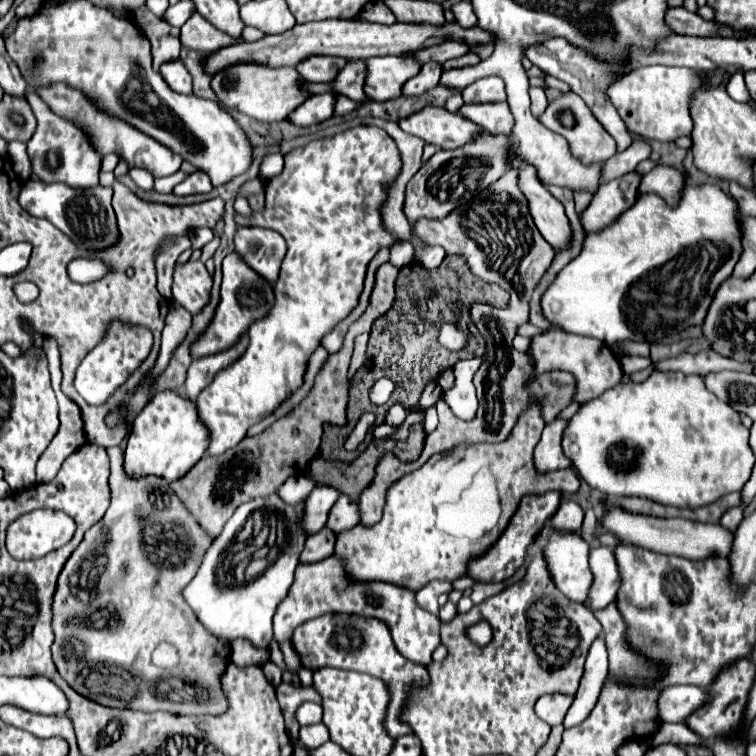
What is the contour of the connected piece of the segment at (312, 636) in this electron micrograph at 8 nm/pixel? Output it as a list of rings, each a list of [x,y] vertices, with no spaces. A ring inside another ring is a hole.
[[[325,614],[321,618],[309,620],[295,628],[293,634],[293,648],[297,650],[301,664],[309,670],[319,670],[325,666],[341,668],[341,670],[355,670],[365,672],[375,678],[381,678],[389,692],[391,692],[391,704],[389,712],[385,716],[385,728],[391,738],[399,738],[405,734],[411,734],[413,730],[409,724],[401,722],[401,708],[405,706],[405,700],[413,686],[427,686],[429,684],[429,672],[425,666],[405,660],[391,640],[391,632],[385,622],[377,618],[365,618],[365,616],[349,616],[349,614]]]

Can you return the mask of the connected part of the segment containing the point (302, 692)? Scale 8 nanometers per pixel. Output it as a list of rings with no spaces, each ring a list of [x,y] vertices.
[[[282,682],[276,688],[276,696],[285,720],[285,726],[290,736],[299,737],[300,726],[295,718],[295,712],[304,700],[312,700],[321,704],[321,697],[313,687],[294,687],[292,684]]]

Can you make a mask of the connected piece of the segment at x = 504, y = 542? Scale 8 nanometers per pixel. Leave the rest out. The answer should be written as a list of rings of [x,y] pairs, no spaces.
[[[557,490],[539,494],[539,496],[533,496],[533,494],[523,496],[517,512],[513,514],[507,530],[501,534],[497,544],[493,544],[493,548],[489,548],[489,552],[485,556],[481,556],[469,564],[469,576],[473,576],[477,582],[501,582],[501,580],[507,580],[509,576],[513,576],[513,572],[517,572],[517,568],[521,568],[525,564],[527,548],[537,538],[537,532],[541,532],[541,528],[547,524],[547,520],[557,512],[559,502],[561,502],[561,492],[557,492]]]

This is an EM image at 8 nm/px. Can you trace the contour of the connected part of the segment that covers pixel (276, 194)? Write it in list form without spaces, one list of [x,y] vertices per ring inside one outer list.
[[[357,126],[357,128],[349,128],[345,132],[339,132],[335,136],[329,136],[329,138],[319,138],[319,140],[311,140],[309,144],[301,146],[301,148],[295,148],[291,150],[289,154],[285,154],[285,168],[279,176],[273,176],[265,182],[265,208],[263,212],[251,212],[249,216],[241,216],[235,212],[235,222],[237,226],[261,226],[261,228],[271,228],[271,230],[277,230],[285,242],[287,242],[287,254],[283,258],[283,264],[281,264],[281,272],[279,272],[279,280],[275,284],[275,304],[273,308],[269,310],[269,314],[257,322],[251,324],[249,328],[249,346],[245,350],[245,354],[233,362],[231,366],[227,366],[225,370],[221,370],[215,380],[199,394],[197,398],[197,410],[199,410],[199,416],[201,420],[205,422],[205,426],[209,428],[211,432],[211,444],[209,444],[209,454],[211,456],[219,456],[221,452],[233,448],[239,444],[239,440],[245,436],[245,432],[257,424],[261,418],[269,416],[285,398],[289,398],[301,384],[303,384],[303,376],[305,376],[305,370],[307,370],[307,362],[311,358],[311,354],[317,350],[317,346],[321,344],[321,338],[325,334],[329,334],[343,318],[347,318],[351,314],[351,310],[357,306],[359,302],[359,296],[363,292],[363,282],[365,282],[365,272],[367,272],[367,266],[371,262],[371,258],[381,250],[381,248],[391,248],[395,242],[401,242],[399,236],[395,236],[393,232],[389,232],[385,226],[383,226],[383,220],[381,220],[381,206],[385,204],[387,200],[387,190],[389,186],[393,184],[393,180],[399,176],[401,172],[401,156],[399,156],[399,150],[397,150],[397,144],[393,142],[393,138],[377,128],[377,126]]]

